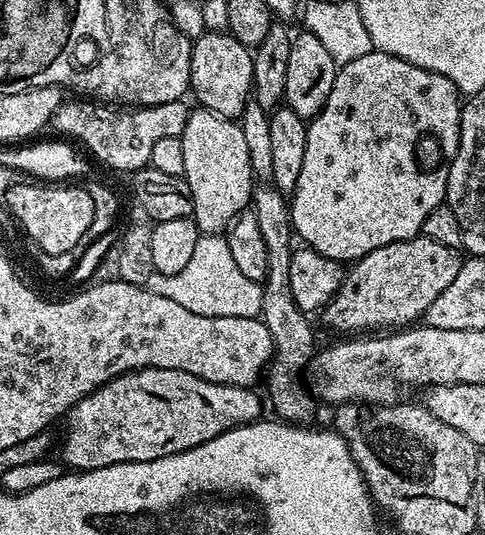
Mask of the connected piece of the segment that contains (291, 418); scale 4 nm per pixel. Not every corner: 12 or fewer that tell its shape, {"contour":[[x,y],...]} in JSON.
{"contour":[[254,187],[267,246],[261,314],[276,419],[309,426],[318,401],[303,373],[315,355],[310,317],[291,294],[295,233],[286,193]]}

